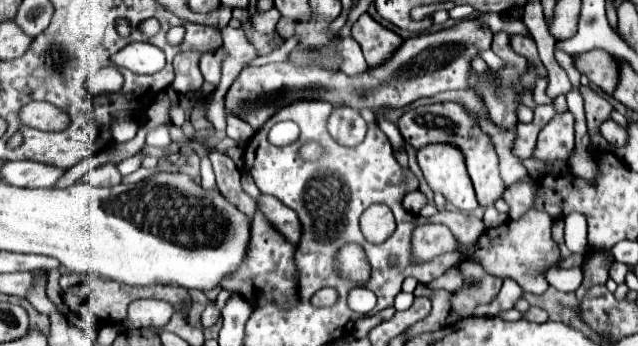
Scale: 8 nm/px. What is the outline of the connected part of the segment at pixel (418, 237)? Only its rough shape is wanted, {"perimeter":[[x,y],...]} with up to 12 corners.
{"perimeter":[[421,225],[413,233],[419,261],[453,251],[457,241],[445,225]]}

